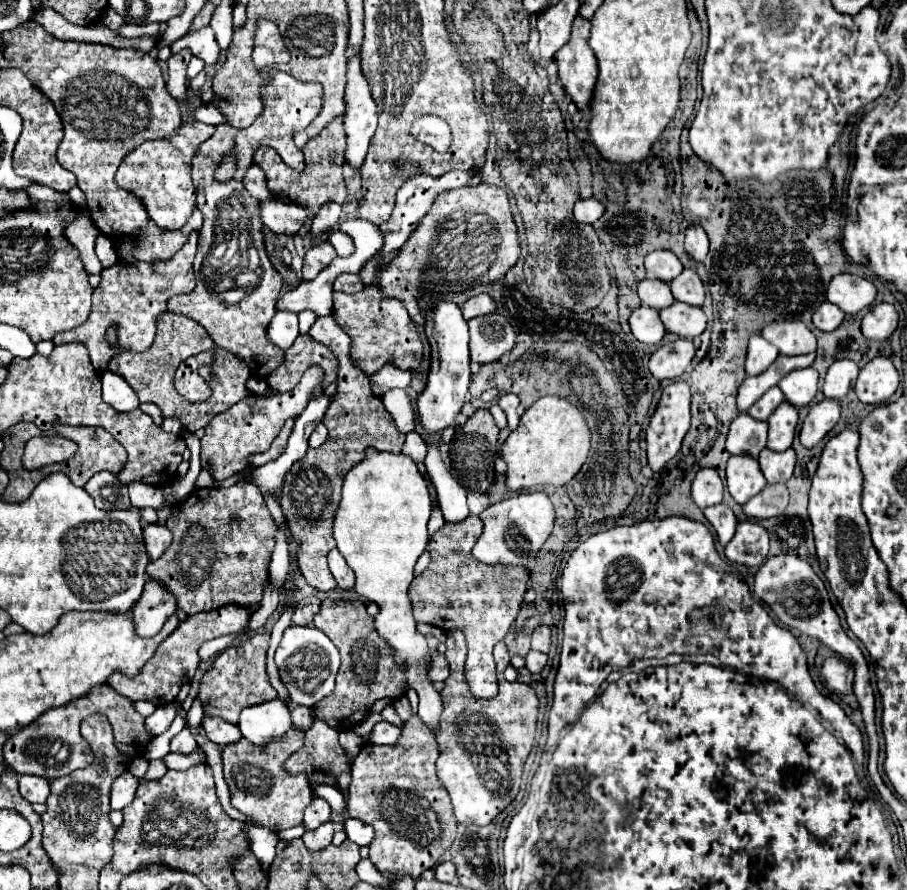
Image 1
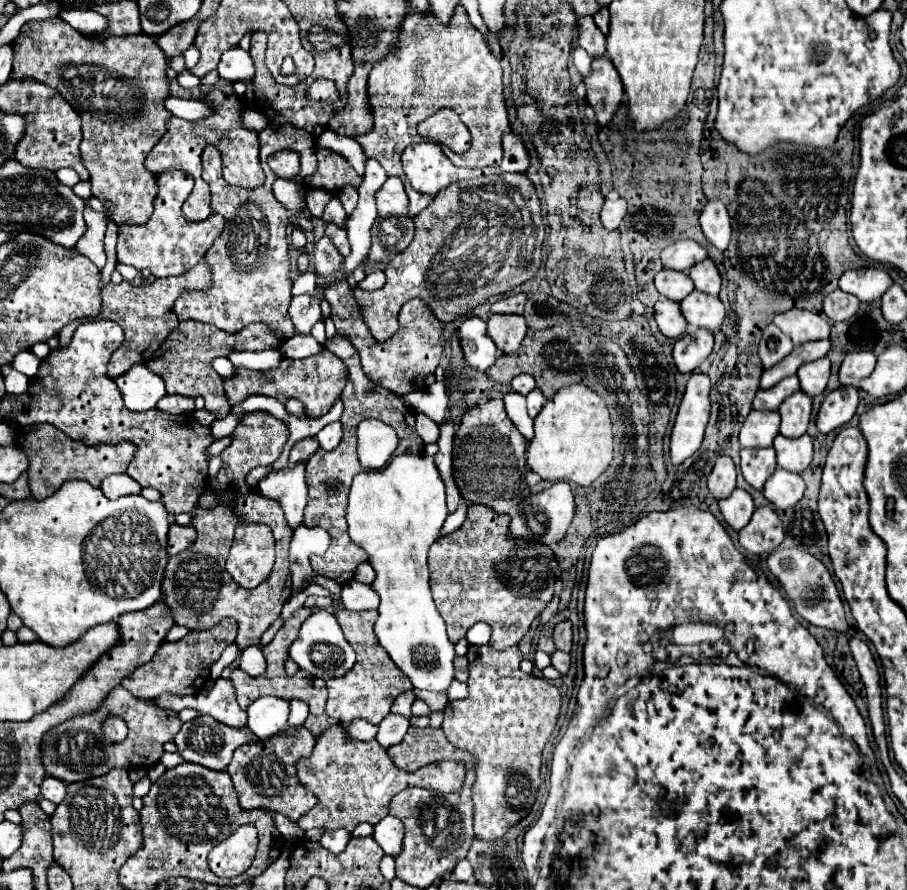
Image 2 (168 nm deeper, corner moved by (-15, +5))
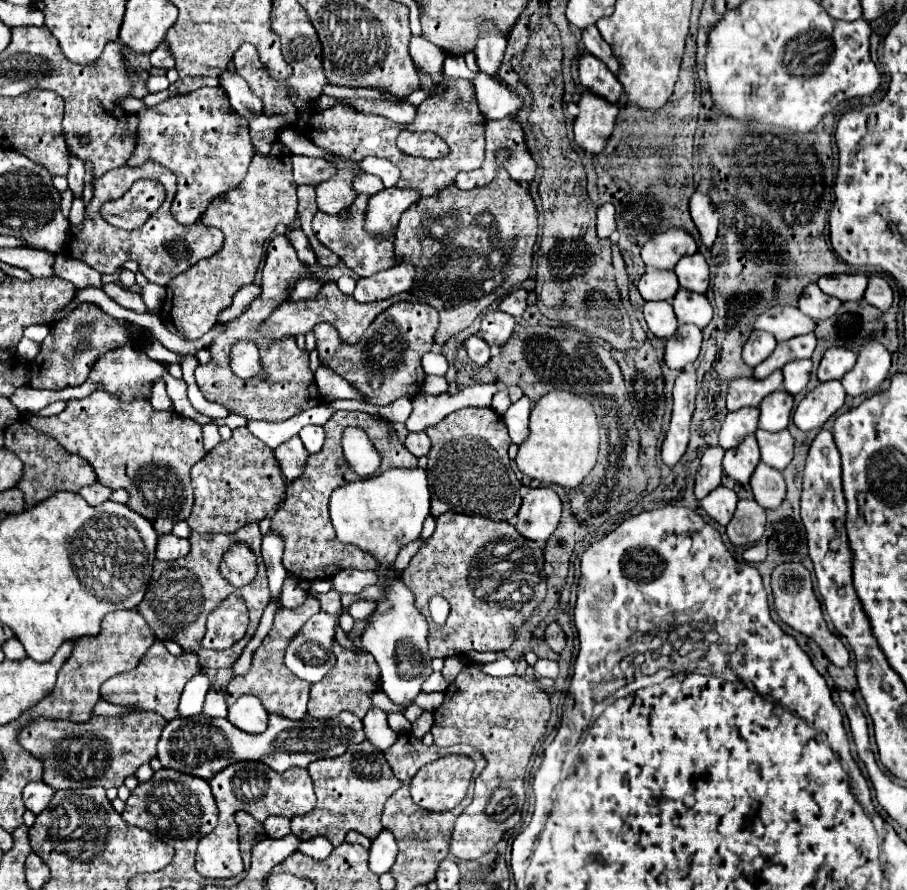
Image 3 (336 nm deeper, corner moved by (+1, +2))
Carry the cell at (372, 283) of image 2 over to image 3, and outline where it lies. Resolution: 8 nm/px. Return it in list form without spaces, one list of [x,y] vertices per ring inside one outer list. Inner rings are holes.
[[[404,262],[394,268],[388,268],[384,272],[378,272],[370,278],[360,278],[356,282],[354,298],[358,302],[374,302],[374,300],[386,300],[394,294],[406,292],[406,284],[412,278],[412,264]]]

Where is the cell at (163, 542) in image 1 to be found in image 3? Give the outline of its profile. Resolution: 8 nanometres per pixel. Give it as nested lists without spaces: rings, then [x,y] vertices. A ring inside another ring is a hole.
[[[162,534],[158,538],[158,548],[156,548],[156,558],[158,560],[176,560],[180,556],[186,556],[190,552],[190,542],[184,538],[178,538],[174,534]]]

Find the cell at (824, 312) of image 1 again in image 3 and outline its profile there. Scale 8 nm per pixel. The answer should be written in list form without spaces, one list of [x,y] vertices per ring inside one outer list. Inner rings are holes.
[[[816,282],[808,284],[802,292],[802,296],[798,298],[798,308],[814,320],[826,320],[828,316],[832,316],[840,308],[840,304],[842,304],[840,300],[820,292]]]

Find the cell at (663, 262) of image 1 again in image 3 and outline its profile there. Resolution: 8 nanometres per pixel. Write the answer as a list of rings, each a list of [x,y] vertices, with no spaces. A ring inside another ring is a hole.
[[[668,228],[654,234],[640,250],[640,256],[648,268],[672,270],[682,256],[698,250],[696,240],[684,228]]]

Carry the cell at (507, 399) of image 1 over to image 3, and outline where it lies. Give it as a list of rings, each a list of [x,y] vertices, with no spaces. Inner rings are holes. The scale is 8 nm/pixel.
[[[522,396],[518,402],[514,402],[506,414],[504,414],[504,422],[508,426],[510,438],[516,446],[520,446],[526,438],[528,438],[528,416],[530,416],[530,406],[532,402]]]

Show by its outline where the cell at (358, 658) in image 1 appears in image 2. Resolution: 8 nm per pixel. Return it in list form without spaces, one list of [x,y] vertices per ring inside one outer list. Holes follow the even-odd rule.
[[[338,609],[334,613],[334,617],[338,619],[338,623],[344,631],[344,637],[350,641],[352,649],[356,651],[356,663],[350,669],[350,673],[346,673],[344,677],[338,677],[338,679],[332,679],[326,683],[326,687],[328,687],[326,715],[344,725],[358,721],[358,719],[366,719],[366,721],[378,725],[390,713],[392,701],[400,693],[410,691],[412,683],[408,681],[408,677],[404,673],[400,673],[400,669],[396,669],[396,663],[388,657],[388,653],[384,653],[384,649],[380,649],[380,645],[376,641],[376,633],[374,633],[376,611],[354,613],[354,611]]]

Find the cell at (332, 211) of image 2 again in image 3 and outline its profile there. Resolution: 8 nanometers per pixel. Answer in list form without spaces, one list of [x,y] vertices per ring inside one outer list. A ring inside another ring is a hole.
[[[358,194],[358,198],[352,202],[352,206],[348,208],[348,218],[340,218],[340,216],[330,216],[324,212],[318,212],[314,216],[312,222],[312,230],[316,234],[316,238],[330,248],[334,254],[338,254],[342,258],[342,262],[354,270],[360,278],[372,276],[380,270],[388,270],[396,264],[400,264],[400,258],[394,252],[394,232],[392,236],[372,236],[372,232],[368,232],[364,228],[364,214],[368,208],[368,196],[366,194]]]

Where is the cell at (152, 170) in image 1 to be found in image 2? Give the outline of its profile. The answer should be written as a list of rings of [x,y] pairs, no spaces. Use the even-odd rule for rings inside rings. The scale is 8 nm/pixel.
[[[224,85],[210,91],[206,99],[210,99],[210,103],[214,105],[216,115],[208,119],[198,119],[198,121],[184,121],[184,119],[172,117],[166,125],[166,133],[152,147],[152,151],[146,155],[146,161],[144,161],[146,169],[154,175],[160,175],[164,169],[180,169],[194,177],[194,189],[182,205],[182,213],[188,221],[204,221],[212,212],[210,189],[208,189],[208,183],[202,181],[202,169],[200,169],[200,153],[204,151],[206,145],[216,145],[220,149],[223,175],[229,185],[252,189],[264,183],[264,171],[258,159],[260,143],[258,143],[256,131],[248,131],[240,123],[240,111],[244,109],[244,103],[240,101],[240,97],[232,91],[230,85]]]

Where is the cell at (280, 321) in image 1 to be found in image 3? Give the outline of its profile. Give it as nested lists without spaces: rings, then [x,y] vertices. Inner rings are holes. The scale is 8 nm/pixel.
[[[318,278],[298,280],[296,288],[292,290],[290,300],[308,300],[308,298],[314,298],[316,292],[318,292],[322,286],[324,286],[324,280],[318,280]]]

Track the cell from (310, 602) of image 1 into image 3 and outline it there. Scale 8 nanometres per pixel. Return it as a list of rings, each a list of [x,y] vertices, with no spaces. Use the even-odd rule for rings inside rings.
[[[288,572],[286,580],[284,580],[284,590],[282,590],[282,606],[296,608],[296,606],[300,606],[306,600],[306,596],[308,596],[308,592],[300,588],[296,576],[292,576]]]

